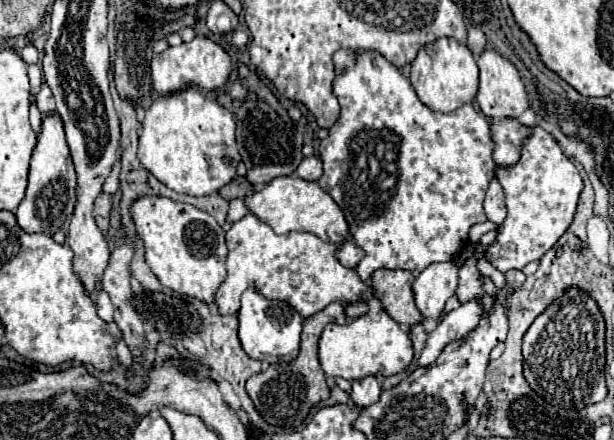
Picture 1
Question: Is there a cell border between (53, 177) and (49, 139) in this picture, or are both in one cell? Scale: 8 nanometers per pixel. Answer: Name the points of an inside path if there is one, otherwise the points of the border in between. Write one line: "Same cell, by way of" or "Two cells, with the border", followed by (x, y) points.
Same cell, by way of (49, 158)

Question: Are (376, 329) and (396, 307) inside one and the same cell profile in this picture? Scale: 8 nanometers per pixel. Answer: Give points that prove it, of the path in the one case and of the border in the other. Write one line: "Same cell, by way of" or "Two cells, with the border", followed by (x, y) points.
Two cells, with the border (384, 309), (396, 322), (398, 322), (398, 324), (403, 325), (403, 327), (407, 328), (408, 330)

